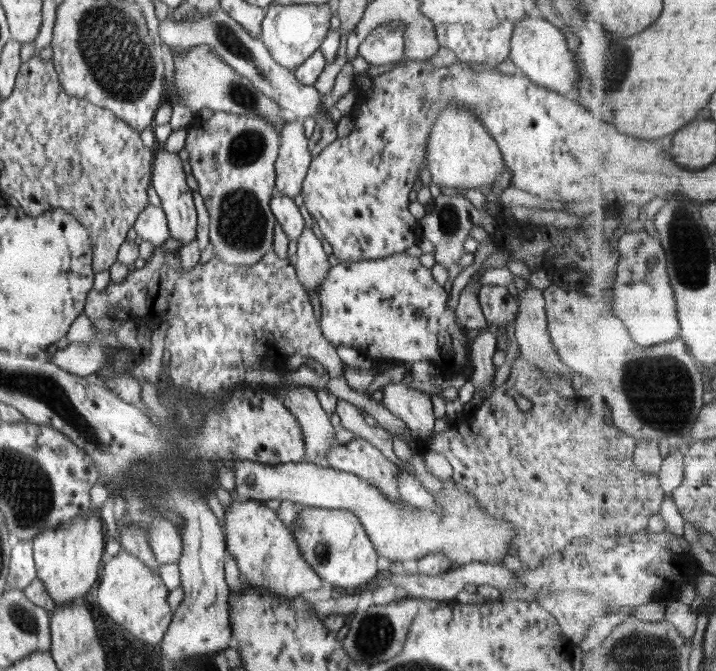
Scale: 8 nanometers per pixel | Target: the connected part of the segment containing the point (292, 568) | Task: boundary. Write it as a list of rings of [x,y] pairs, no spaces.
[[[237,498],[224,508],[224,516],[226,551],[234,556],[243,584],[258,590],[262,588],[264,592],[286,600],[297,599],[304,592],[312,592],[322,586],[323,580],[300,553],[291,530],[264,502]]]

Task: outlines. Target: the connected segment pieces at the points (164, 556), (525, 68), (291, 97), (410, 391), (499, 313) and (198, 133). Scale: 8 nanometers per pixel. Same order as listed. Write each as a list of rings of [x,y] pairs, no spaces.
[[[164,518],[154,522],[148,530],[148,540],[158,564],[179,562],[183,552],[182,536],[174,523]]]
[[[528,14],[522,21],[514,23],[512,39],[510,39],[509,59],[516,65],[519,72],[526,75],[534,84],[547,89],[572,96],[572,88],[578,80],[578,58],[568,50],[569,40],[566,40],[561,30],[539,14]]]
[[[210,11],[200,19],[172,19],[168,16],[164,21],[158,21],[158,38],[161,42],[168,45],[170,52],[186,54],[186,50],[194,46],[208,46],[214,54],[230,66],[242,78],[248,79],[260,92],[268,98],[276,101],[280,108],[291,110],[295,116],[304,120],[306,118],[316,118],[316,126],[320,128],[320,140],[316,143],[312,158],[318,154],[333,140],[336,140],[336,123],[328,117],[328,111],[322,109],[322,93],[312,86],[306,86],[295,78],[294,72],[279,66],[271,57],[268,49],[264,46],[261,38],[252,38],[238,22],[230,18],[224,11]]]
[[[388,383],[382,386],[381,403],[389,412],[398,416],[424,446],[434,435],[435,416],[430,394],[418,391],[412,385]]]
[[[482,285],[477,299],[488,325],[502,325],[509,329],[514,325],[518,305],[508,287]]]
[[[215,111],[208,120],[198,118],[190,125],[185,148],[190,154],[188,163],[198,182],[198,192],[210,214],[209,242],[215,256],[230,264],[250,266],[268,251],[273,251],[274,226],[277,222],[269,203],[276,192],[276,159],[280,146],[280,132],[262,116],[244,116]]]

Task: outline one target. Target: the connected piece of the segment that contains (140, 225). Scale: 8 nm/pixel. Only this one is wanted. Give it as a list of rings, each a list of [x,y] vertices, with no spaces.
[[[146,206],[136,217],[132,228],[136,230],[136,234],[142,240],[148,240],[156,247],[162,246],[168,238],[172,237],[170,236],[166,214],[162,211],[161,206]]]

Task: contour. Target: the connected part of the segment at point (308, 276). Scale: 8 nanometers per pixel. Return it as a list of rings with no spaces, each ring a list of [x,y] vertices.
[[[308,226],[303,229],[297,240],[298,249],[291,263],[296,270],[300,284],[306,288],[307,294],[314,292],[318,296],[318,290],[330,270],[328,255],[322,248],[322,242]]]

